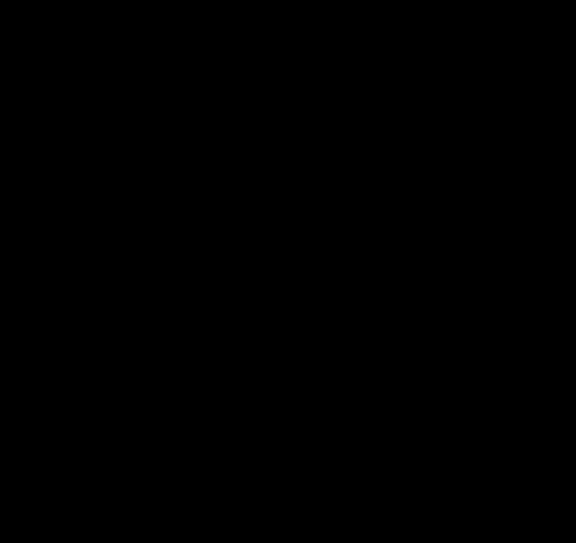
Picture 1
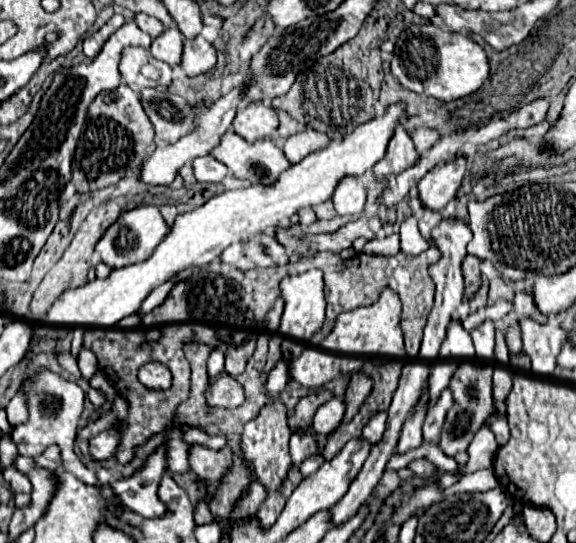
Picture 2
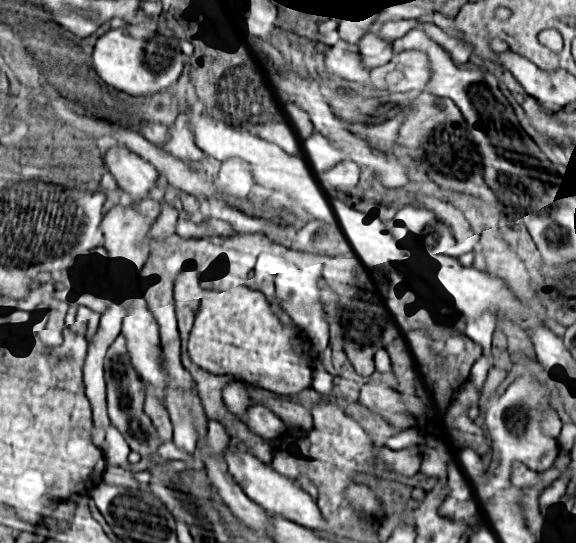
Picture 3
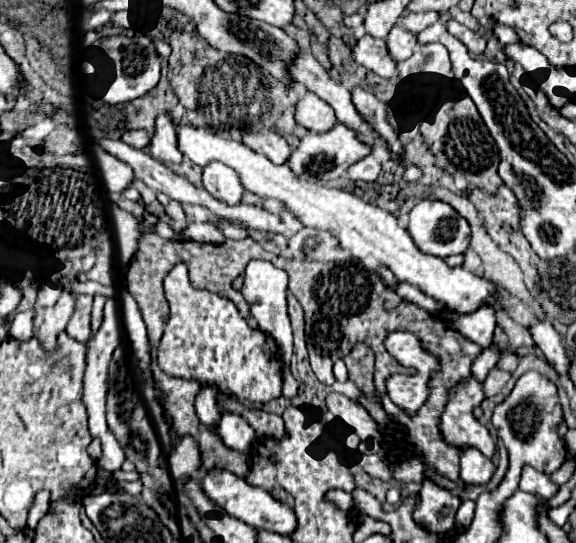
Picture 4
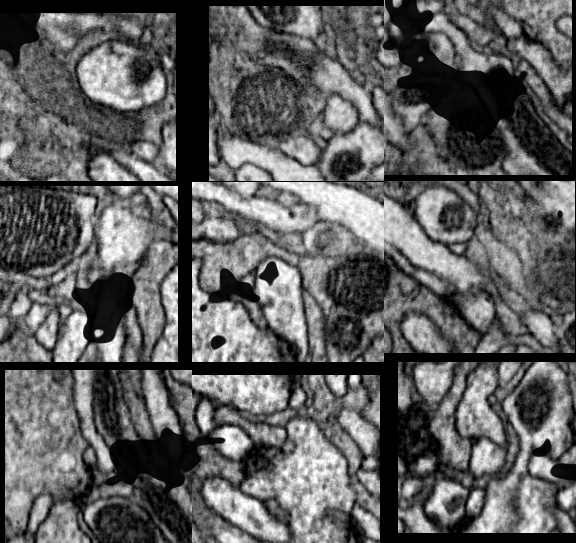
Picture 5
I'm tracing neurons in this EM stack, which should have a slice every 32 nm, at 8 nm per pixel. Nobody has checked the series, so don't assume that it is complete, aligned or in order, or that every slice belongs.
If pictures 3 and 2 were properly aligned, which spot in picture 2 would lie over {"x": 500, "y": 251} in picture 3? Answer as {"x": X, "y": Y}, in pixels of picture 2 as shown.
{"x": 70, "y": 264}

